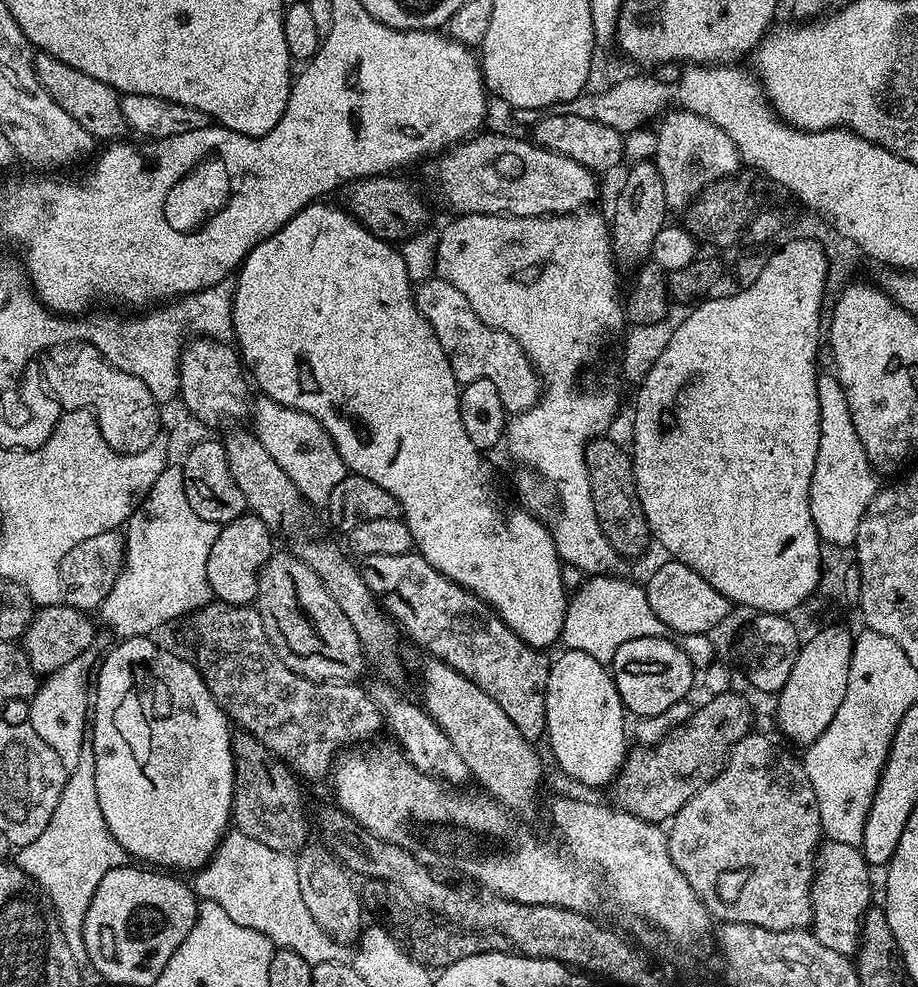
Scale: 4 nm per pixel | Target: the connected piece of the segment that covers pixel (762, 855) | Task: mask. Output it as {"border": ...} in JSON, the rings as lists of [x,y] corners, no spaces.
{"border":[[[756,735],[743,736],[732,747],[728,761],[724,763],[724,769],[709,784],[702,786],[702,790],[698,790],[698,794],[694,794],[694,798],[690,798],[690,802],[686,802],[682,806],[682,810],[678,810],[678,814],[672,817],[666,828],[670,858],[674,858],[674,866],[678,866],[678,870],[682,870],[686,882],[690,882],[693,890],[700,893],[701,897],[711,907],[713,904],[724,915],[725,921],[737,920],[779,932],[790,928],[808,928],[812,922],[811,886],[813,871],[816,867],[817,849],[822,843],[822,829],[820,827],[820,815],[818,814],[818,802],[814,798],[814,786],[810,786],[810,778],[806,774],[803,763],[797,757],[795,760],[786,749],[779,748],[770,737]]]}

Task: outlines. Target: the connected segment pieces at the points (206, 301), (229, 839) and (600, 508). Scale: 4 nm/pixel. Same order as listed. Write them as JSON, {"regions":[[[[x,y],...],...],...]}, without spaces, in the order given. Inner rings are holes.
{"regions":[[[[231,283],[215,284],[169,303],[164,306],[169,308],[161,312],[148,310],[143,314],[132,314],[136,316],[129,320],[111,320],[108,316],[100,316],[97,320],[79,324],[76,321],[79,319],[74,318],[70,324],[70,332],[74,335],[71,337],[95,344],[109,364],[126,374],[134,374],[134,378],[142,378],[150,394],[158,398],[176,398],[180,395],[180,354],[188,332],[196,332],[192,334],[200,338],[220,338],[223,332],[231,333],[233,291]],[[152,324],[156,324],[156,328],[152,328]],[[144,332],[168,332],[168,336],[144,336]],[[172,332],[176,332],[176,336],[172,336]]],[[[229,831],[212,859],[191,877],[190,887],[200,900],[218,902],[238,926],[258,930],[276,948],[294,950],[294,954],[302,954],[312,965],[349,959],[343,949],[329,944],[310,916],[298,886],[296,861],[287,852],[274,850],[241,832]]],[[[597,438],[588,444],[584,452],[590,474],[590,495],[594,497],[594,514],[598,514],[598,526],[620,556],[640,556],[650,545],[650,533],[642,502],[636,493],[636,479],[632,469],[632,458],[609,438]]]]}

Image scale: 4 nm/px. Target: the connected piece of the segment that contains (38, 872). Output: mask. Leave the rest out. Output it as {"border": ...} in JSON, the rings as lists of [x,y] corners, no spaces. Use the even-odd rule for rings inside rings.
{"border":[[[86,746],[82,750],[82,758],[78,758],[78,766],[71,768],[68,774],[68,781],[64,783],[62,790],[62,798],[58,798],[58,806],[54,806],[54,814],[50,814],[50,822],[46,826],[46,830],[42,830],[42,834],[38,834],[38,838],[34,838],[34,842],[19,845],[20,852],[14,857],[14,863],[17,868],[21,868],[32,881],[36,883],[37,888],[44,893],[52,902],[53,908],[56,909],[56,916],[60,920],[60,927],[64,930],[64,937],[70,946],[70,954],[74,954],[74,962],[81,970],[89,967],[88,955],[86,954],[86,946],[84,945],[84,923],[86,922],[86,910],[90,906],[90,902],[94,898],[94,890],[98,890],[98,882],[102,882],[102,878],[106,878],[106,874],[110,874],[110,870],[127,865],[130,857],[127,852],[121,848],[120,843],[114,838],[114,834],[110,834],[110,826],[106,826],[106,818],[102,818],[102,806],[98,806],[98,790],[94,790],[94,750],[90,746]]]}

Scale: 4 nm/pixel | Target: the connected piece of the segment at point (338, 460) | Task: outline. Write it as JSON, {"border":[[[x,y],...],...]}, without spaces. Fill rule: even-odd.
{"border":[[[263,394],[257,397],[256,405],[250,408],[255,436],[262,446],[266,446],[270,458],[274,458],[274,462],[286,470],[290,482],[294,482],[309,505],[327,505],[334,486],[338,486],[346,475],[344,459],[338,454],[330,434],[310,414],[282,406]]]}

